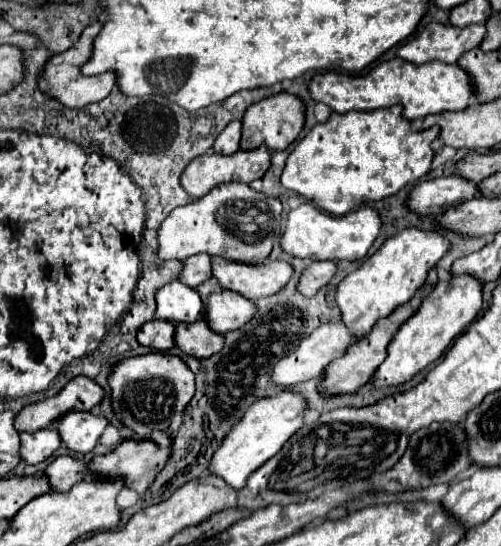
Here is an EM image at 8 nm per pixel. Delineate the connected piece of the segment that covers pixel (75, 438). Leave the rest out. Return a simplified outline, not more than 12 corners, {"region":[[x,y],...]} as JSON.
{"region":[[66,413],[56,423],[62,443],[90,453],[108,421]]}

